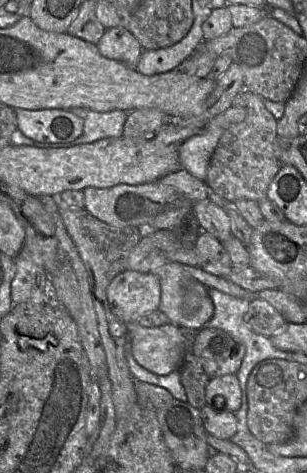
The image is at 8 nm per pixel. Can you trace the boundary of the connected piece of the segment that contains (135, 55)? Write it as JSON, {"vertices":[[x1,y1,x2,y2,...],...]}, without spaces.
{"vertices":[[123,27,106,29,96,46,102,56,119,61,132,69,136,69,144,51,139,41]]}

